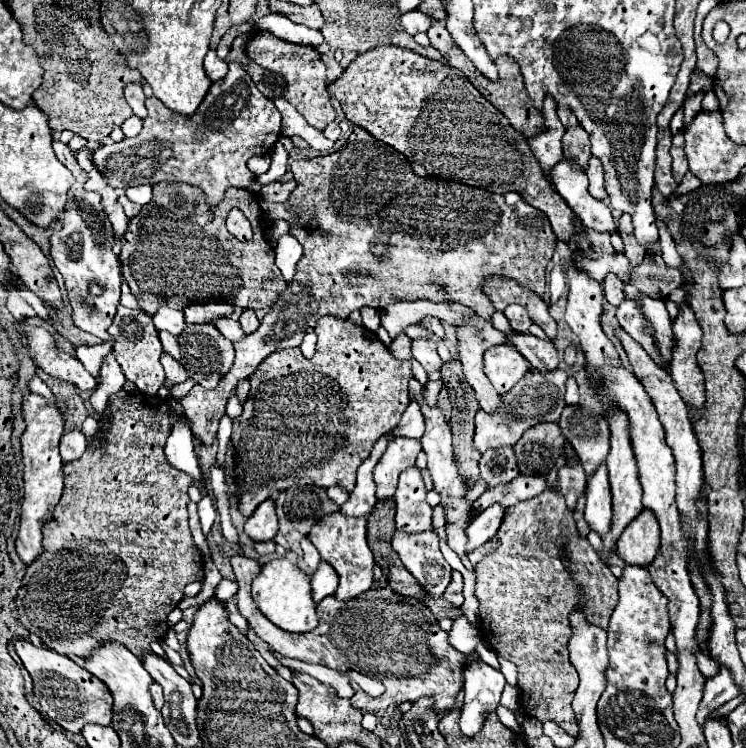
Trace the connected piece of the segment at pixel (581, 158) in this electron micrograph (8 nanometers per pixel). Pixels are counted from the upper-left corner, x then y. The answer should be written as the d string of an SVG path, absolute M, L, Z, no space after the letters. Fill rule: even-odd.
M567 126L565 136L563 136L563 152L565 156L577 158L577 162L585 168L591 156L591 144L589 144L589 134L581 130L581 126Z

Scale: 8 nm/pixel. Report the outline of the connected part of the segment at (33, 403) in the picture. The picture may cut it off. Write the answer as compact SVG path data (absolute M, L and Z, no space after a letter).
M29 394L23 400L23 414L27 428L21 436L23 444L23 504L21 504L21 528L15 540L17 554L25 566L29 566L43 552L43 524L51 518L63 492L63 458L59 454L59 440L65 432L65 420L57 408L53 408L43 396Z

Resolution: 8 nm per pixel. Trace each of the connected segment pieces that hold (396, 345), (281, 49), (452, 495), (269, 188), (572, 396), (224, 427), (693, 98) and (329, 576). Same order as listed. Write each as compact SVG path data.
M401 333L395 339L392 340L389 349L393 356L398 360L411 360L411 339L409 339L404 333Z
M263 30L257 36L251 38L249 46L247 46L249 56L263 68L273 70L277 74L281 74L287 82L287 90L285 90L285 98L297 108L297 112L317 130L325 130L325 126L329 122L335 120L335 110L331 106L331 96L327 92L327 80L325 80L325 64L319 56L319 52L313 46L301 46L301 44L293 44L287 40L277 38L275 34Z
M412 378L408 383L409 398L410 400L416 399L421 406L421 412L425 416L425 434L421 436L421 446L427 454L427 468L431 472L431 478L433 478L433 484L435 484L435 490L439 492L441 496L441 506L445 510L445 518L447 518L447 524L445 524L445 534L447 534L447 544L451 550L455 550L459 556L465 556L467 554L467 528L471 524L471 520L475 518L475 508L473 508L473 502L467 500L467 492L469 492L469 484L465 484L463 476L459 476L459 466L457 466L457 460L453 456L453 434L451 434L451 428L449 428L449 422L445 420L445 414L439 410L439 408L429 408L425 404L425 399L421 392L422 386L419 381Z
M295 180L291 182L271 182L261 188L261 197L274 203L284 203L289 200L291 192L295 190Z
M569 376L565 386L567 386L567 392L565 392L565 402L567 402L567 404L579 404L579 386L577 386L575 378L573 378L573 376Z
M225 414L223 418L221 418L221 424L219 424L219 434L217 434L217 438L219 438L219 454L217 454L217 460L219 460L219 464L223 466L223 452L225 452L225 446L227 446L227 442L229 442L229 438L231 438L231 418Z
M699 90L695 94L691 94L685 104L683 104L683 112L685 112L685 126L693 120L693 114L697 114L697 110L701 110L701 100L707 94L707 90Z
M319 562L317 570L311 574L311 588L313 588L313 600L319 602L325 596L331 596L337 590L339 578L337 572L331 568L329 562Z

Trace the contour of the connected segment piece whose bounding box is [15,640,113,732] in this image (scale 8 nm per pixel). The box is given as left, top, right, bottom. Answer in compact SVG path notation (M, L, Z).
M27 640L15 642L15 652L21 658L23 666L33 678L33 694L37 696L43 714L57 722L61 728L69 732L81 732L81 728L89 722L109 726L113 716L113 698L111 692L105 688L105 684L91 676L85 668L77 666L71 658L61 656L53 650L33 646Z

